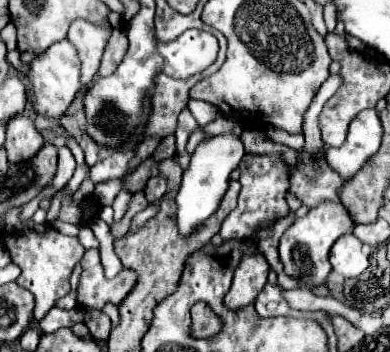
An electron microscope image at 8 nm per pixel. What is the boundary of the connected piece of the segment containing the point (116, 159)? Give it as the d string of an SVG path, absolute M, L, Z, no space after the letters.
M133 150L109 154L105 160L99 160L99 164L95 164L89 170L91 182L101 184L101 182L107 182L107 180L113 180L113 178L121 178L127 172L131 158L133 158Z

